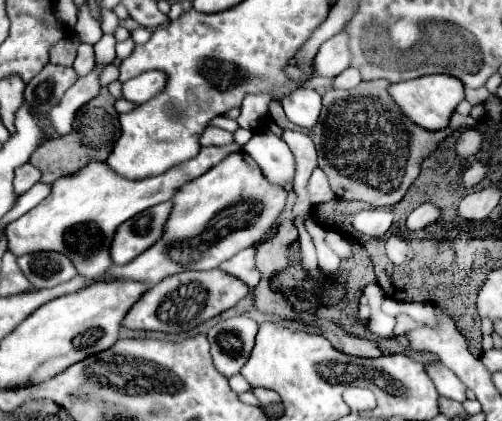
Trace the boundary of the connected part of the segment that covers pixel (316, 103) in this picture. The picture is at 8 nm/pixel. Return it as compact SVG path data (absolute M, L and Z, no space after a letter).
M300 87L298 91L294 91L290 97L286 97L282 101L284 113L286 117L304 129L312 129L318 123L318 115L320 115L320 95L314 89L308 87Z

